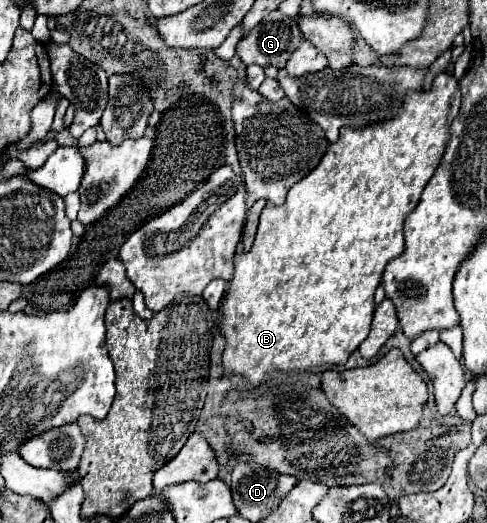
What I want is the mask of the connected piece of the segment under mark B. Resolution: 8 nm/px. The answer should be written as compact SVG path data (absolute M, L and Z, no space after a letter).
M446 73L436 75L430 91L410 91L404 97L404 107L402 107L400 115L394 117L394 121L388 121L382 127L378 125L378 127L368 127L368 129L348 129L348 127L344 127L340 131L340 139L328 147L328 151L322 157L322 161L318 163L318 167L312 173L308 173L304 179L300 179L288 191L286 201L278 207L264 207L252 249L246 251L246 253L234 255L234 277L230 281L230 289L224 295L222 307L220 307L218 329L226 339L226 347L224 347L224 353L222 353L222 367L230 375L240 375L252 387L258 387L268 375L272 375L276 371L314 373L320 367L344 365L348 361L350 353L356 351L360 347L360 343L368 337L370 321L372 321L372 315L374 315L374 291L380 285L380 277L382 277L386 263L390 259L396 259L404 251L404 233L402 233L404 219L418 205L424 185L428 183L434 169L438 167L438 161L442 157L444 145L446 145L448 135L450 135L450 125L452 125L454 117L458 115L458 109L460 109L458 81L452 75L446 75Z

